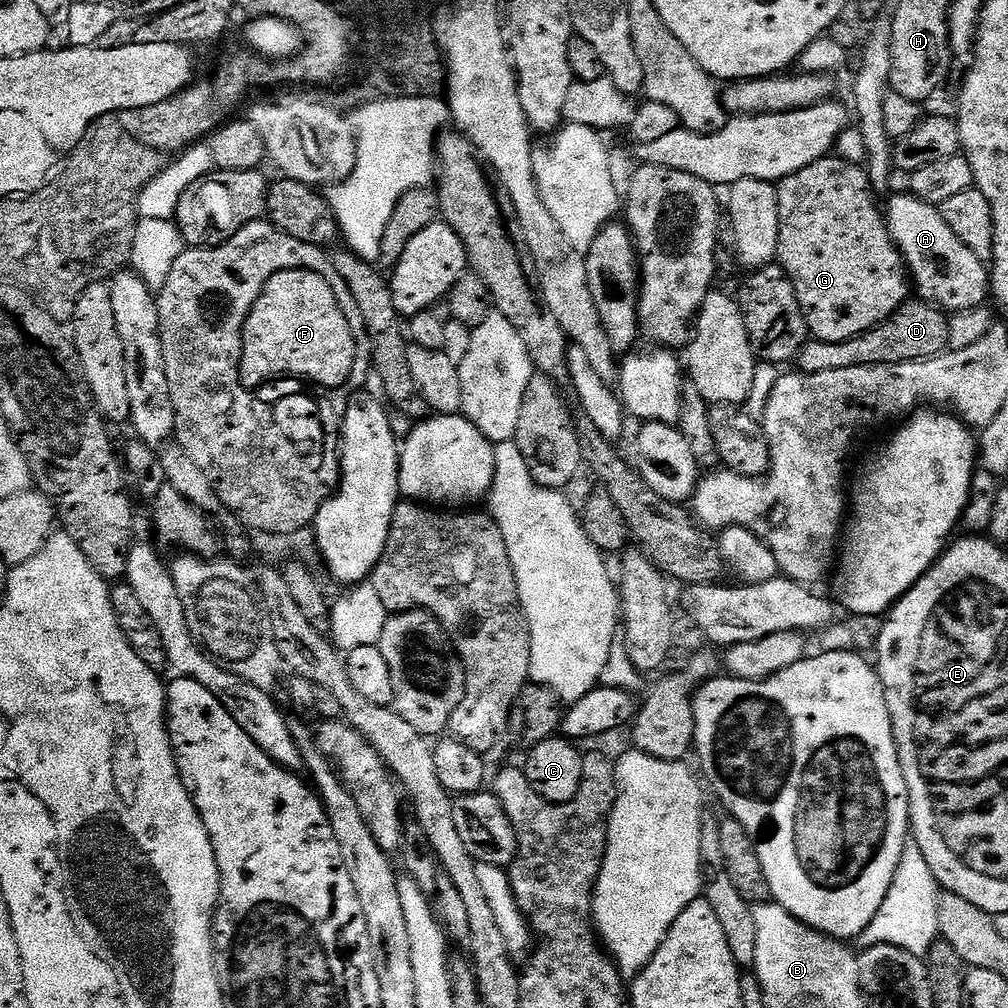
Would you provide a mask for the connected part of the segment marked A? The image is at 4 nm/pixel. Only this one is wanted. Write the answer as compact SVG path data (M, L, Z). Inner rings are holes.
M905 194L896 196L886 204L888 233L900 251L900 257L908 268L908 275L914 285L914 292L923 303L935 304L949 314L968 312L990 296L990 272L985 261L980 260L950 230L946 218L942 218L939 207L917 196Z

